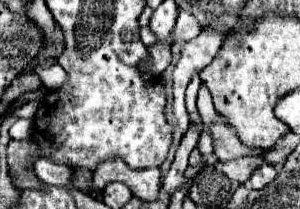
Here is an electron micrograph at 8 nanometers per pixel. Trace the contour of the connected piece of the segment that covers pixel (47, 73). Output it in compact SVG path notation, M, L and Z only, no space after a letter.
M52 64L48 68L38 66L38 70L34 70L34 72L40 76L40 80L44 82L44 86L48 90L54 90L54 88L58 88L58 86L62 86L66 82L66 72L58 64Z

